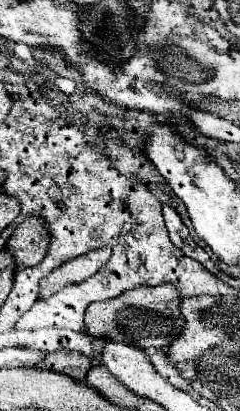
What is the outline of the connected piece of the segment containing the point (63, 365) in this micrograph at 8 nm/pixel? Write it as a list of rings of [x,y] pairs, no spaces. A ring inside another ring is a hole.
[[[69,349],[49,353],[45,361],[47,361],[47,369],[67,373],[69,377],[75,377],[79,381],[83,381],[87,377],[87,371],[91,369],[91,359],[87,355]]]

